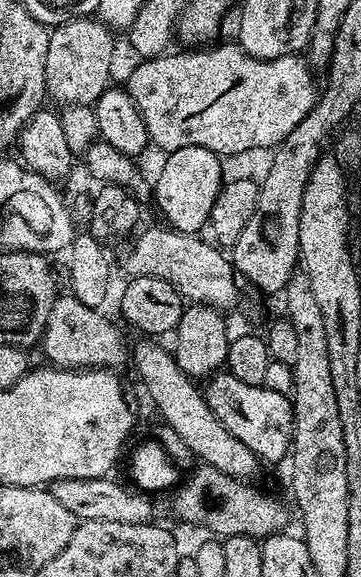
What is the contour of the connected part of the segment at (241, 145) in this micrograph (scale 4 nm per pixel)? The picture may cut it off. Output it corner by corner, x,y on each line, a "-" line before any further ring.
236,42
220,43
206,46
204,49
183,49
179,55
173,55
174,53
159,55
156,59
138,62
138,67
130,73
129,84
127,84
129,96
135,101
139,113
147,125
150,140
156,146
158,143
163,149
162,152
168,153
184,147
202,147
211,149
216,155
228,157
228,155
241,155
244,151
261,151
264,147
276,149
288,137
291,129
295,129
295,125
299,125
303,121
303,117
307,117
307,113
311,113
311,109
316,105
319,98
319,85
317,87
316,81
313,80
315,71
300,54
284,55
278,59
256,59
248,55

